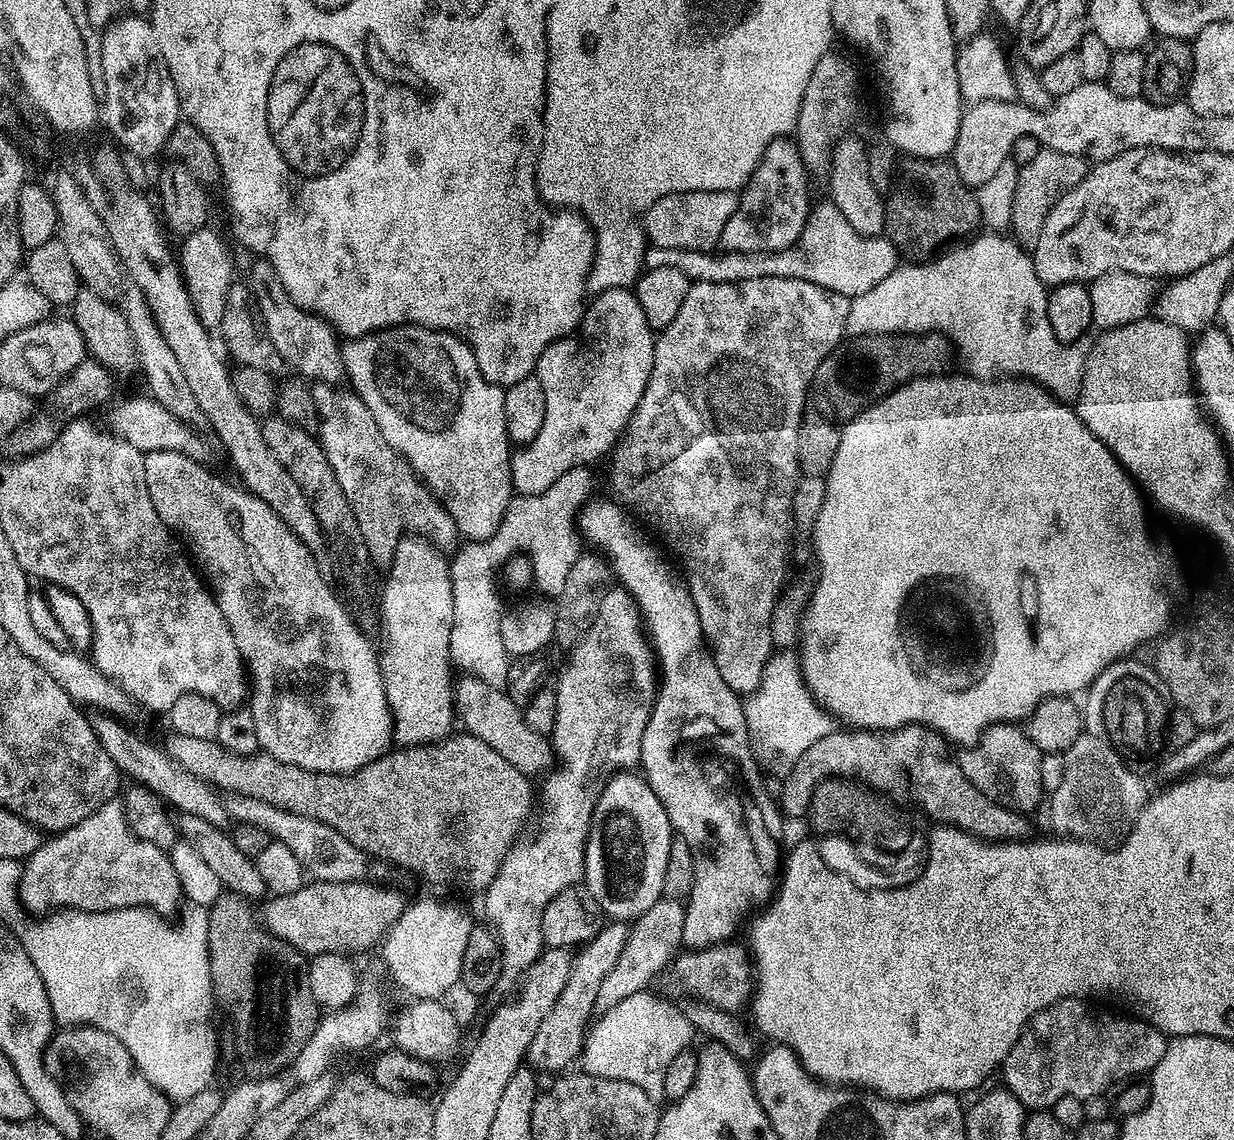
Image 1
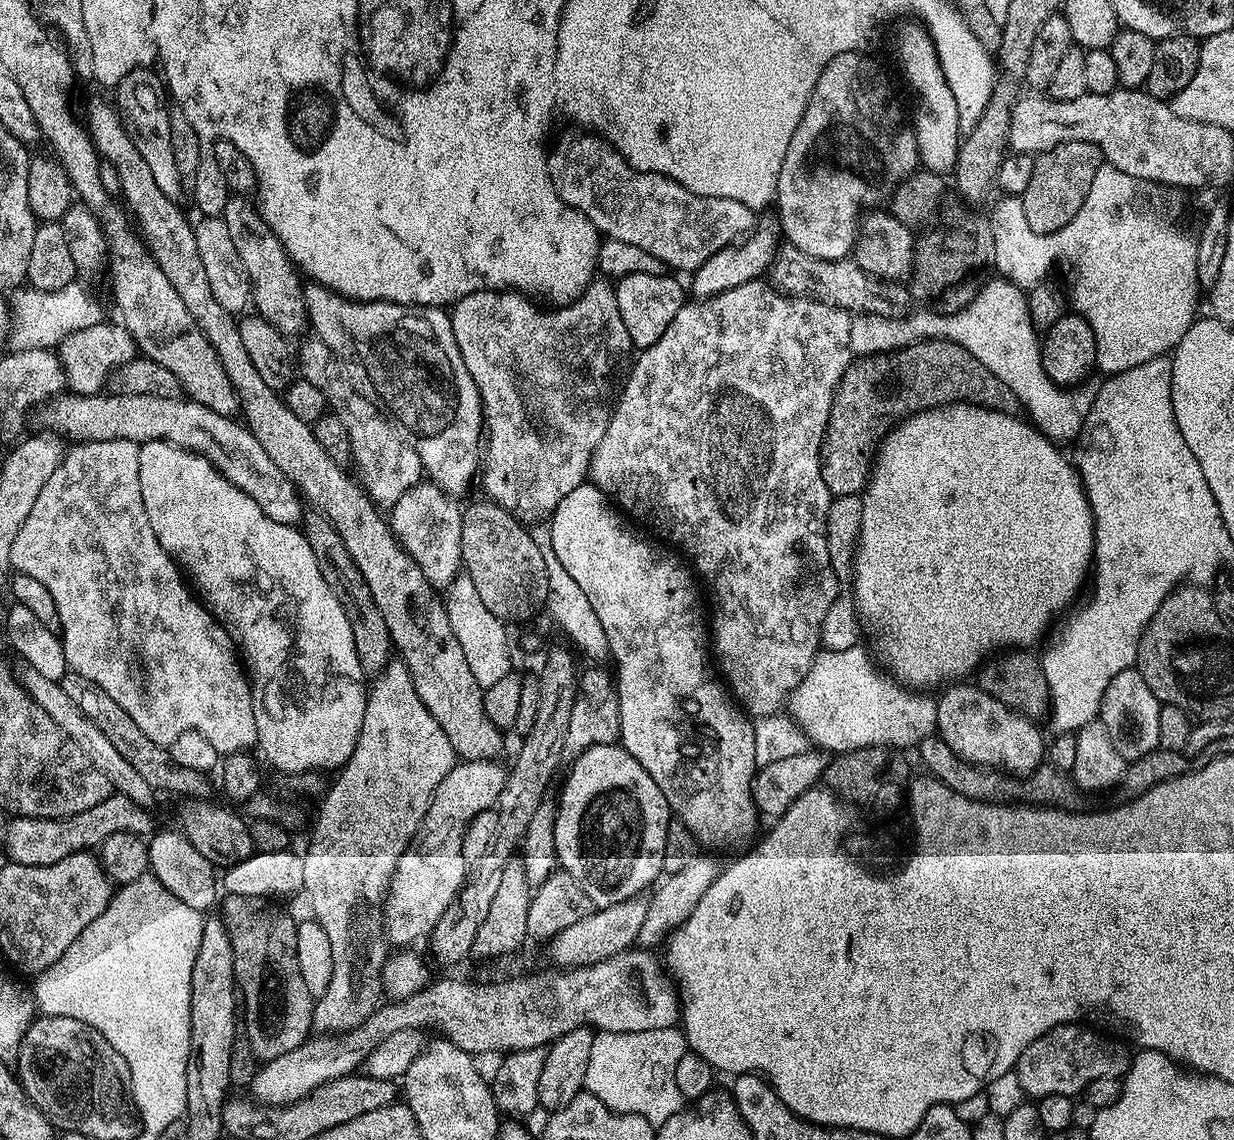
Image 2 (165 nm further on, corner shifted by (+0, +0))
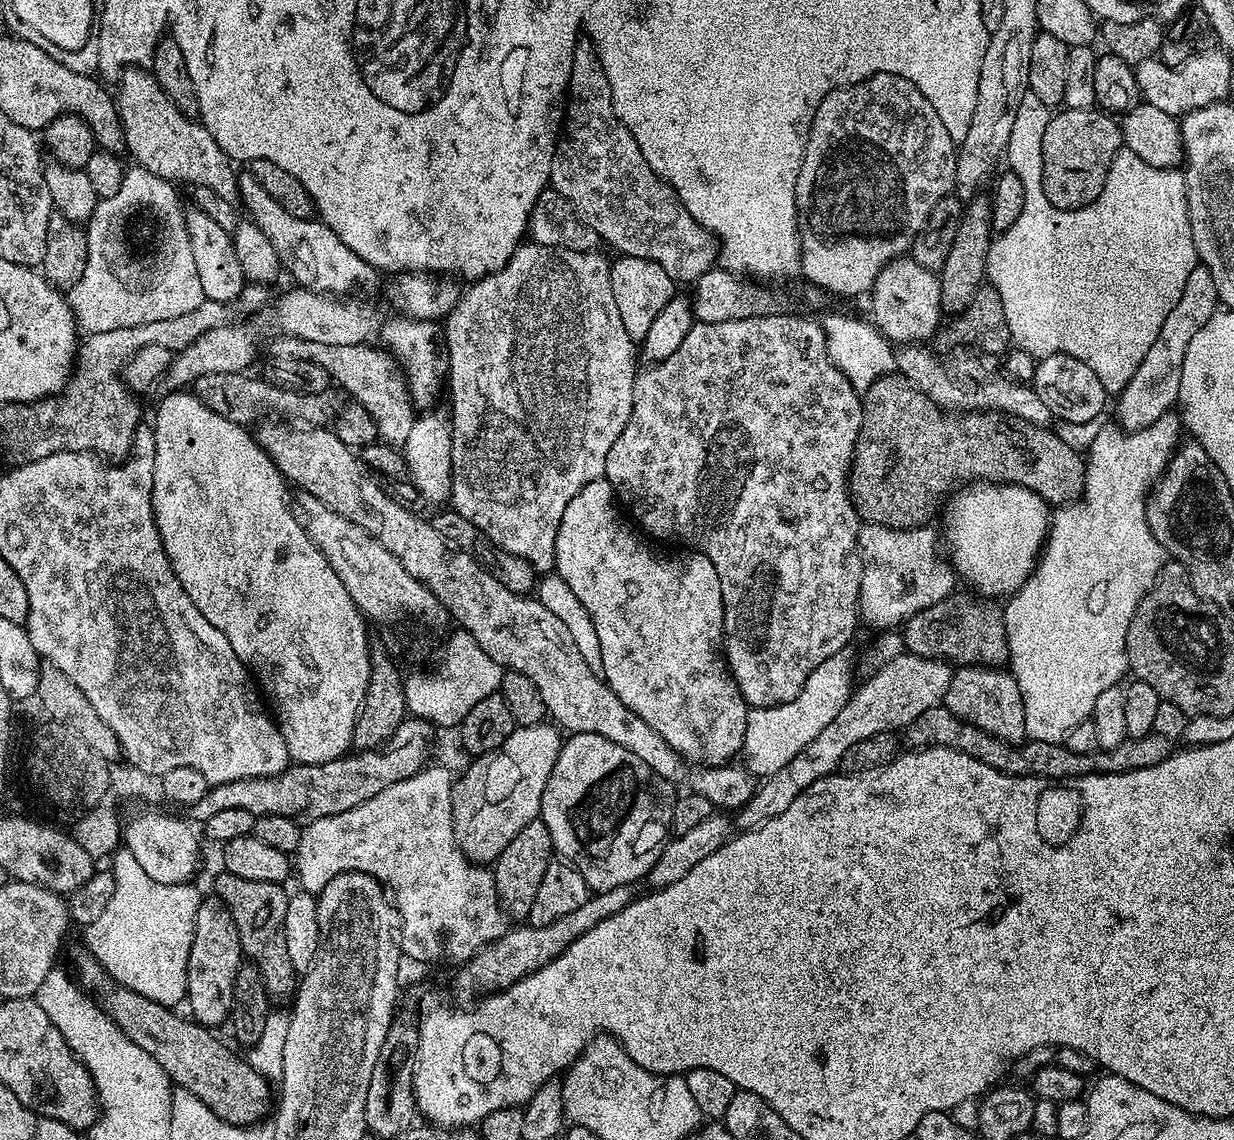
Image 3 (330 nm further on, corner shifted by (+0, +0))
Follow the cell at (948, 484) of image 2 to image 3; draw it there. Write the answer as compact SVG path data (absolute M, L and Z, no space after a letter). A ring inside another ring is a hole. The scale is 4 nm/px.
M973 482L963 490L957 491L955 495L947 501L946 507L942 512L942 520L944 516L944 534L942 536L948 539L948 552L951 563L954 565L954 571L961 581L965 580L969 584L973 593L979 594L984 598L996 598L992 596L1004 596L1003 598L1011 597L1013 594L1020 591L1028 582L1028 577L1033 575L1036 570L1038 561L1042 556L1042 549L1048 538L1048 530L1050 527L1050 506L1041 498L1037 492L1032 492L1028 488L1022 487L1020 484L1006 484L1003 482Z

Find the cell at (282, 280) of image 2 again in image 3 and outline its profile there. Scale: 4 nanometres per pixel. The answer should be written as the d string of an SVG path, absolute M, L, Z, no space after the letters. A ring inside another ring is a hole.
M129 68L119 77L120 96L118 92L118 107L120 110L120 121L124 131L124 148L133 156L135 163L139 167L145 168L150 174L154 174L163 180L192 184L196 188L209 188L214 190L222 198L235 201L240 194L238 183L238 172L235 172L233 161L228 159L228 155L214 142L210 130L206 130L204 125L182 114L174 102L160 89L158 82L153 78L151 71L143 68Z

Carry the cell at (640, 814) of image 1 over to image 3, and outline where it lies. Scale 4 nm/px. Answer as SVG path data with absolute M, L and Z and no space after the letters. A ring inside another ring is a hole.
M574 732L560 745L560 753L554 762L554 770L546 782L546 790L542 790L542 806L540 807L539 819L544 821L546 830L550 830L553 849L569 864L579 870L582 878L586 878L589 889L593 893L609 892L618 886L636 884L640 882L643 876L645 879L651 873L652 867L656 865L658 858L664 853L664 845L670 839L673 799L674 792L668 781L663 780L658 774L654 774L654 770L650 770L650 766L646 766L646 762L642 762L642 758L638 758L635 754L630 754L630 750L622 750L622 746L618 746L618 742L610 742L610 738L602 738L602 734Z

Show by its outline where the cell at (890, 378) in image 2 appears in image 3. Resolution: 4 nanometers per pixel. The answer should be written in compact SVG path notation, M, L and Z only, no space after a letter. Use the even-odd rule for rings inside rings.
M889 374L880 376L869 388L863 389L862 403L864 413L862 414L862 426L858 434L858 442L854 446L852 455L852 468L848 471L848 494L852 497L852 505L856 507L856 513L860 515L861 521L870 524L881 524L887 528L923 528L930 520L938 516L945 507L946 501L957 491L958 486L967 486L973 482L1003 482L1006 484L1020 484L1024 488L1043 498L1049 506L1067 506L1074 500L1080 499L1084 494L1084 466L1085 457L1075 452L1066 442L1062 442L1059 434L1052 430L1045 430L1042 438L1036 438L1032 434L1024 434L1020 430L1009 430L1009 432L990 432L990 424L984 424L982 420L973 422L972 419L961 415L959 420L947 420L945 413L936 404L932 403L917 389L910 381L901 374Z

